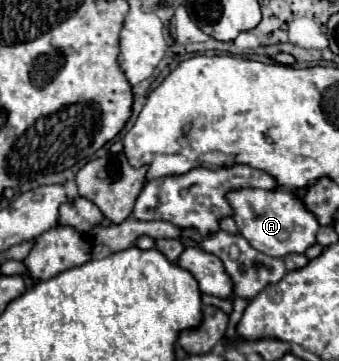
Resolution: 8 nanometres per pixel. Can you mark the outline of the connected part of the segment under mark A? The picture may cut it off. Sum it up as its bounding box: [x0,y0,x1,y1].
[228,190,318,258]

